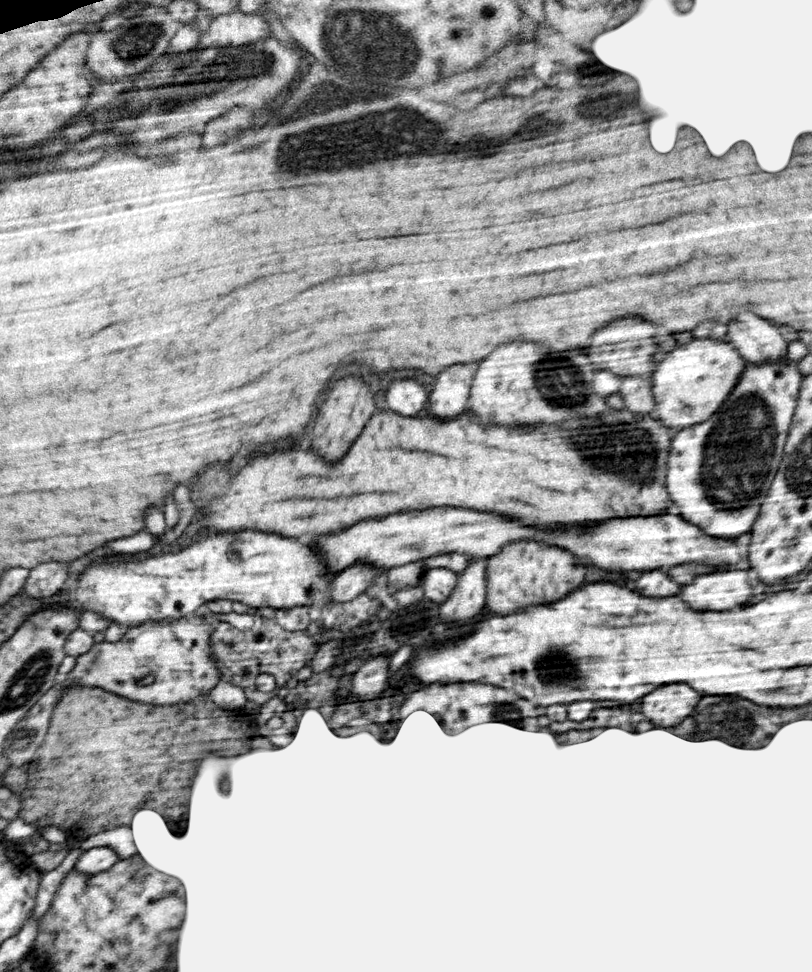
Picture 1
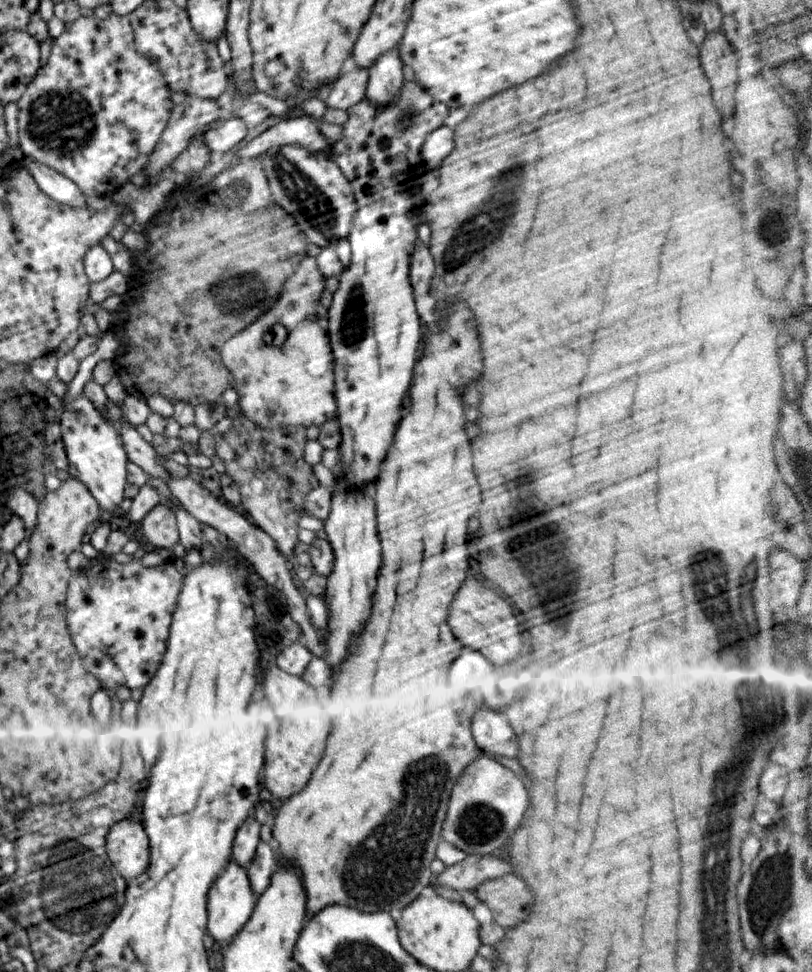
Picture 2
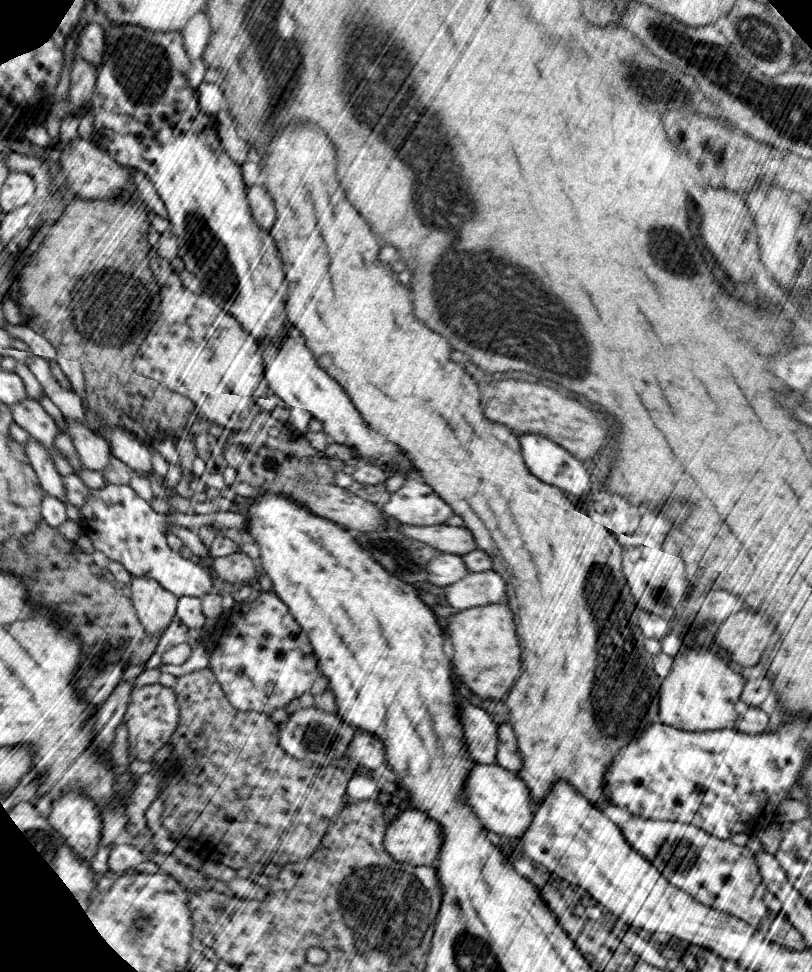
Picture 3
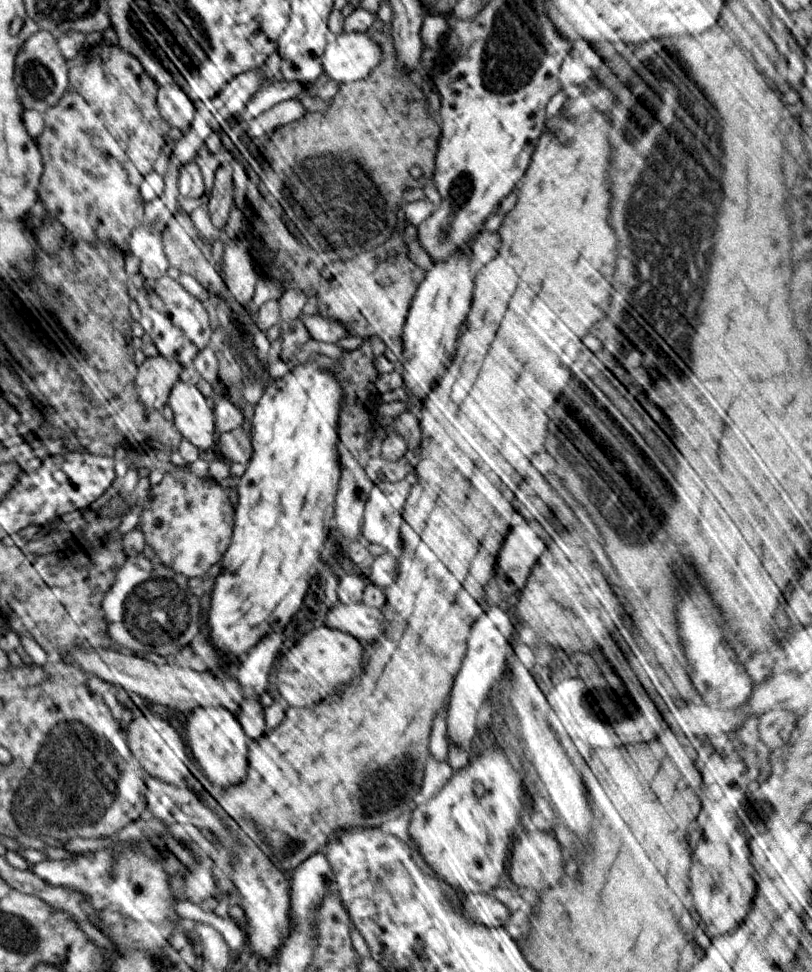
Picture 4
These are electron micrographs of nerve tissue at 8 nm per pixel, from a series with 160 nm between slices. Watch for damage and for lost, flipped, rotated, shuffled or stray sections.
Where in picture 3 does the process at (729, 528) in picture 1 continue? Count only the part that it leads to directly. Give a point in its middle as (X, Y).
(721, 782)

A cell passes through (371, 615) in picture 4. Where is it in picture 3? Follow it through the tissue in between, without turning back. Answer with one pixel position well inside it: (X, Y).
(480, 587)

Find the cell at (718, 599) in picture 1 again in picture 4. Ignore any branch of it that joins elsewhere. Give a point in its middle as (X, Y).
(221, 746)

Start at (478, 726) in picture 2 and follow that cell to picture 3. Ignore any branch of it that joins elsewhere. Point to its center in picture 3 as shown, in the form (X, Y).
(608, 515)

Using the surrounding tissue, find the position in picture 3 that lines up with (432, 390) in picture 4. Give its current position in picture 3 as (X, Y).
(327, 396)

